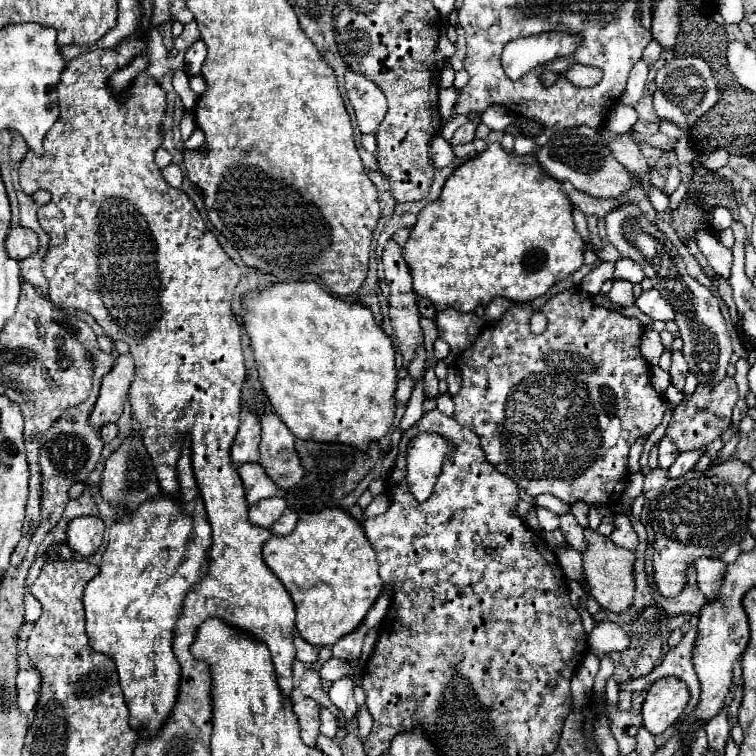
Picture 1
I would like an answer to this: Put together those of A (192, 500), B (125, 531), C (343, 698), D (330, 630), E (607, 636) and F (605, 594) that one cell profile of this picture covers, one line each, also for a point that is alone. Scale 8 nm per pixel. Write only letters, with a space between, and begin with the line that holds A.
A B
C
D
E
F

